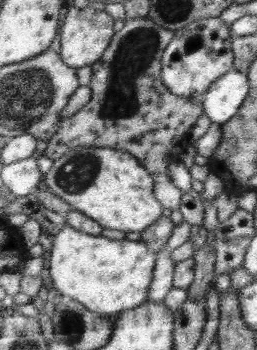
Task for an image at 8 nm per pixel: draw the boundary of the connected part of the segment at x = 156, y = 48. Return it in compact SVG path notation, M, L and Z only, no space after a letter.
M147 17L126 18L124 25L125 27L116 34L116 38L112 39L103 58L91 65L92 77L88 86L92 92L91 100L74 115L63 118L60 129L49 139L44 155L55 160L69 150L91 146L116 148L131 152L155 178L156 198L164 204L165 208L171 211L178 210L179 199L183 197L183 191L169 179L169 163L179 161L179 155L185 153L185 149L189 147L190 143L187 143L189 129L203 115L204 95L199 94L192 98L180 97L170 93L162 83L162 54L174 37L173 31L160 27L160 24L156 24Z

